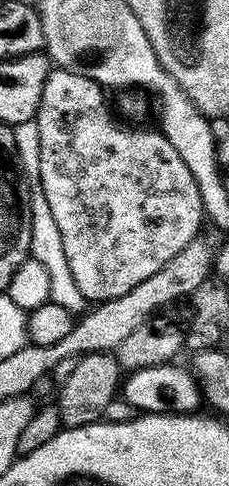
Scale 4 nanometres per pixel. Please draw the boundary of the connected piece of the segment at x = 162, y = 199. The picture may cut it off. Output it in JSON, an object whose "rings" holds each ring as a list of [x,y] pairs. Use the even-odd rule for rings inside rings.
{"rings":[[[65,69],[51,70],[50,75],[44,81],[44,93],[40,97],[40,105],[36,122],[40,129],[40,177],[37,186],[44,193],[44,201],[48,201],[48,209],[52,209],[52,218],[56,221],[56,226],[60,229],[60,241],[64,245],[64,257],[68,257],[68,269],[72,269],[72,277],[76,280],[76,289],[80,289],[82,296],[87,301],[102,303],[112,297],[120,297],[128,293],[128,289],[136,289],[140,281],[148,281],[152,273],[164,269],[180,249],[187,247],[192,240],[199,238],[198,231],[204,224],[204,212],[202,210],[202,198],[200,189],[188,173],[188,165],[180,161],[180,153],[172,149],[172,145],[167,141],[161,130],[154,131],[121,131],[118,123],[114,120],[115,112],[106,108],[106,95],[102,84],[92,81],[75,71]]]}

